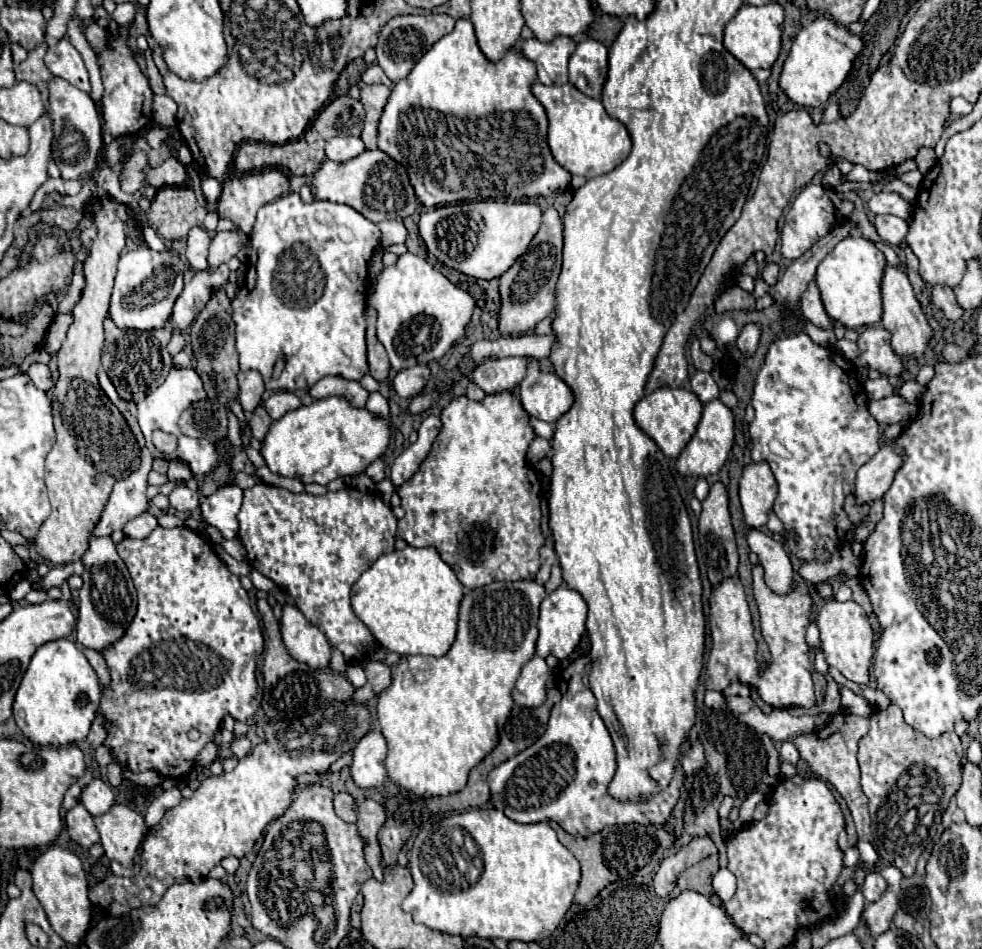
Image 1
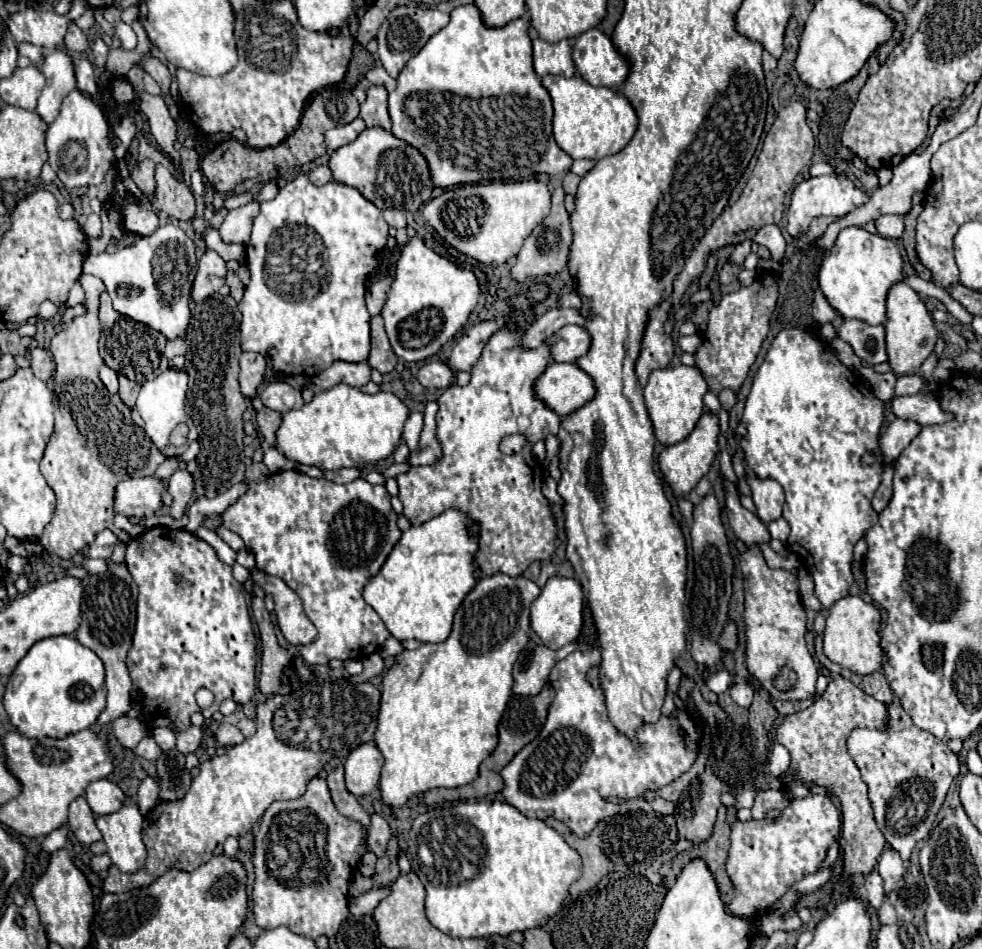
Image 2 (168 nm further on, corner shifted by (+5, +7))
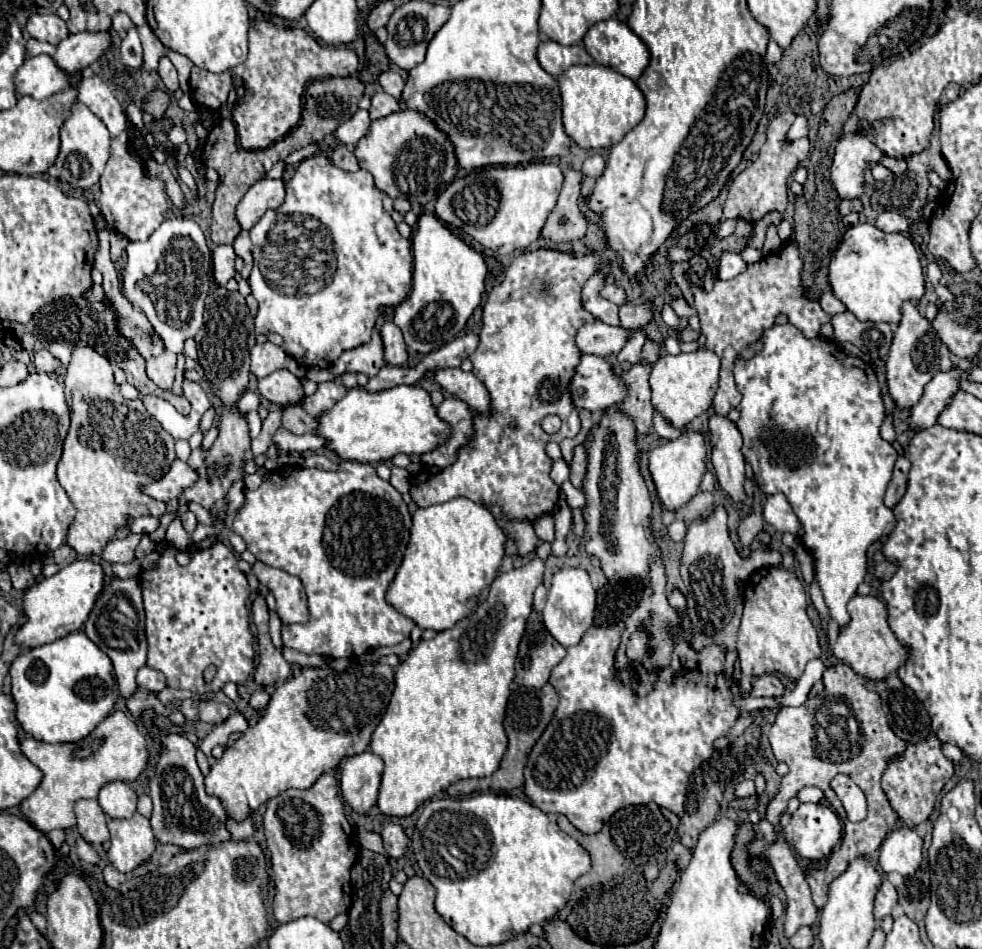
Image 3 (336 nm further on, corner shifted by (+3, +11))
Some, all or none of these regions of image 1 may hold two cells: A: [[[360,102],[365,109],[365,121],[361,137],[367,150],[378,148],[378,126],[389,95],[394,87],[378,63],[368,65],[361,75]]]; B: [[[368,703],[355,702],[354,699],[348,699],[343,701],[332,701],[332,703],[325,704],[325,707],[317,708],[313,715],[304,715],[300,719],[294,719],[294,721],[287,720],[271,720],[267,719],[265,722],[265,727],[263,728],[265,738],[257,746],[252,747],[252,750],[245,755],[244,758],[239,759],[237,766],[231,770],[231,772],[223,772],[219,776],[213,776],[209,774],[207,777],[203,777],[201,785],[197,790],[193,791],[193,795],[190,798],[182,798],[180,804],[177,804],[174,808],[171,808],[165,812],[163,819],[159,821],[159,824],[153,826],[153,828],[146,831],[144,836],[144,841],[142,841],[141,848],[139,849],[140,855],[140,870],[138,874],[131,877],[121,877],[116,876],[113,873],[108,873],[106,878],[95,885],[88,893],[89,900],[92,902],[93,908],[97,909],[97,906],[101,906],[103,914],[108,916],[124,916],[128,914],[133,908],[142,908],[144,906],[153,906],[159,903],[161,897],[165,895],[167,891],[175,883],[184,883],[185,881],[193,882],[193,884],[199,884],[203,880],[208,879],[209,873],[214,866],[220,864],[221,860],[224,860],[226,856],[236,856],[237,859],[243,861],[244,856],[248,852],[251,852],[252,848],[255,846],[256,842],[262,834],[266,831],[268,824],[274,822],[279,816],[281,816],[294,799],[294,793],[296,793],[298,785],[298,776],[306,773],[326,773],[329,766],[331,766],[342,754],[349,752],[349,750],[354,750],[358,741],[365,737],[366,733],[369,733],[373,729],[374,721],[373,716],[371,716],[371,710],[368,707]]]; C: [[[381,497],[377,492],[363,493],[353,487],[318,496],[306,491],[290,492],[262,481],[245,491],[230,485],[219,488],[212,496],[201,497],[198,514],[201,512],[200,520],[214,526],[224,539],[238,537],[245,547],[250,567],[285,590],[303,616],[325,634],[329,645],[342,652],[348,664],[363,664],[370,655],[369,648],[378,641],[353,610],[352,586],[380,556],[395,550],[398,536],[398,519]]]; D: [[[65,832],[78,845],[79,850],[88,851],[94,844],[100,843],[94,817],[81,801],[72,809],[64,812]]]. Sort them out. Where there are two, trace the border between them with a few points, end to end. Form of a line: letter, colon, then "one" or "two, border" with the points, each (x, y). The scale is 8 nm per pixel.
A: two, border (362, 83), (383, 83), (391, 89)
B: one
C: two, border (244, 491), (236, 514), (238, 536)
D: one

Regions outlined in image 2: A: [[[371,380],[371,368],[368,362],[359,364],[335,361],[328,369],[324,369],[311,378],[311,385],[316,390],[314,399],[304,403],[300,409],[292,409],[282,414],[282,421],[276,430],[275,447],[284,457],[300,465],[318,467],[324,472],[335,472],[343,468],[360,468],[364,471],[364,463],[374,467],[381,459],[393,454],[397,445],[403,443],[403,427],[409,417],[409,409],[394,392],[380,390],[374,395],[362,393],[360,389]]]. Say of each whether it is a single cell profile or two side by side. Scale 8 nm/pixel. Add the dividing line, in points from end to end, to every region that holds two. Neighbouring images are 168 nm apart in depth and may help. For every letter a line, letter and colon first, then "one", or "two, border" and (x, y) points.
A: two, border (359, 389), (349, 384), (339, 383), (325, 390), (316, 391)

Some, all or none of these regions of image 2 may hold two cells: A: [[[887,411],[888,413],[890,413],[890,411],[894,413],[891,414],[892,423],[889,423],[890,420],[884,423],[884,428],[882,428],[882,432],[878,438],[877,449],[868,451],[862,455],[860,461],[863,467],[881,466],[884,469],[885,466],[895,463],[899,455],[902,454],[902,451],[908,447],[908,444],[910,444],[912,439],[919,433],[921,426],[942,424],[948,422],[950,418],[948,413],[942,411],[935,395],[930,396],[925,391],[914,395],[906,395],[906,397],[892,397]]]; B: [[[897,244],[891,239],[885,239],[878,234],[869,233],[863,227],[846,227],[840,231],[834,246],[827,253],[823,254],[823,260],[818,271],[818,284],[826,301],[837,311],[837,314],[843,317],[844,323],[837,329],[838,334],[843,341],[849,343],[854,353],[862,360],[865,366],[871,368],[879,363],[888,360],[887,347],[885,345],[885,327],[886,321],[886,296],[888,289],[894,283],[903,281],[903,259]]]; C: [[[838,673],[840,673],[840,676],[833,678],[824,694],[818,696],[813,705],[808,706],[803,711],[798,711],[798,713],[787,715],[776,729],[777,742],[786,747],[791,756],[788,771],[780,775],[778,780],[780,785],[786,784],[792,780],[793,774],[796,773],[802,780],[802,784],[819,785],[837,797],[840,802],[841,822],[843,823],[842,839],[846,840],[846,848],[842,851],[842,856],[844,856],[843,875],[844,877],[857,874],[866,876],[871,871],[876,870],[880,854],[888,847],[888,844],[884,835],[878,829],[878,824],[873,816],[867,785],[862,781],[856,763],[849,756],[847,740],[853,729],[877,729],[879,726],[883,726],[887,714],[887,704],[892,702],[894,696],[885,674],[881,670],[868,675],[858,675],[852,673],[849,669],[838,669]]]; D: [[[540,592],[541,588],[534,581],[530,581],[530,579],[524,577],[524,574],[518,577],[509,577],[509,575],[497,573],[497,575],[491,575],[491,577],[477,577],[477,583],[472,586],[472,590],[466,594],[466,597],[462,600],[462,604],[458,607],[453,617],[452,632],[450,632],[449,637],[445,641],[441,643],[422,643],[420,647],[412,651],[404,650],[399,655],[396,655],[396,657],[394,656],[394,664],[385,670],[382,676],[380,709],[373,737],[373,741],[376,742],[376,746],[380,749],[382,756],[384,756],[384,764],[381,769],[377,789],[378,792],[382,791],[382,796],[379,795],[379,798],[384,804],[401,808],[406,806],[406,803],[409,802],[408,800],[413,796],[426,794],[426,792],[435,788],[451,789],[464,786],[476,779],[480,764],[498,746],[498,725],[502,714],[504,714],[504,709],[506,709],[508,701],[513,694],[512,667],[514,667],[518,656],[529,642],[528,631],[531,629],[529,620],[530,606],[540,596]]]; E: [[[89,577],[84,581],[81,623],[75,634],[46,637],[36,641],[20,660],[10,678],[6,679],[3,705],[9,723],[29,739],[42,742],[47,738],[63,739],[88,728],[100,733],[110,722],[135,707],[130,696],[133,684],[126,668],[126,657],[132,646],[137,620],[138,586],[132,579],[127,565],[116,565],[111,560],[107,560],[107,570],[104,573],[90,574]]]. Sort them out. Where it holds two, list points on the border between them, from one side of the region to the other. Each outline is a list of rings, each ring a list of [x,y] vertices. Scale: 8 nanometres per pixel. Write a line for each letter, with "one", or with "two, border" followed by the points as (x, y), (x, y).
A: two, border (892, 417), (913, 420), (920, 426)
B: two, border (844, 319), (857, 318), (868, 324), (882, 324)
C: two, border (840, 676), (844, 676), (865, 692), (886, 704)
D: one
E: two, border (74, 635), (77, 640), (97, 656), (103, 665), (106, 699), (104, 707), (93, 727)

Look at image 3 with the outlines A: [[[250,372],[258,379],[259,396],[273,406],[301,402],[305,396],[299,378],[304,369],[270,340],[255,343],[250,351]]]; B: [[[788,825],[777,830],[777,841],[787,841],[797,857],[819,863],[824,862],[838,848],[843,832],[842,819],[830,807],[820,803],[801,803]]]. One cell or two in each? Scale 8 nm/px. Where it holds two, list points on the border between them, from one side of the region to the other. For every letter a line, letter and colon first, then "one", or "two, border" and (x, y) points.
A: two, border (299, 377), (290, 369), (283, 367), (257, 378)
B: one

